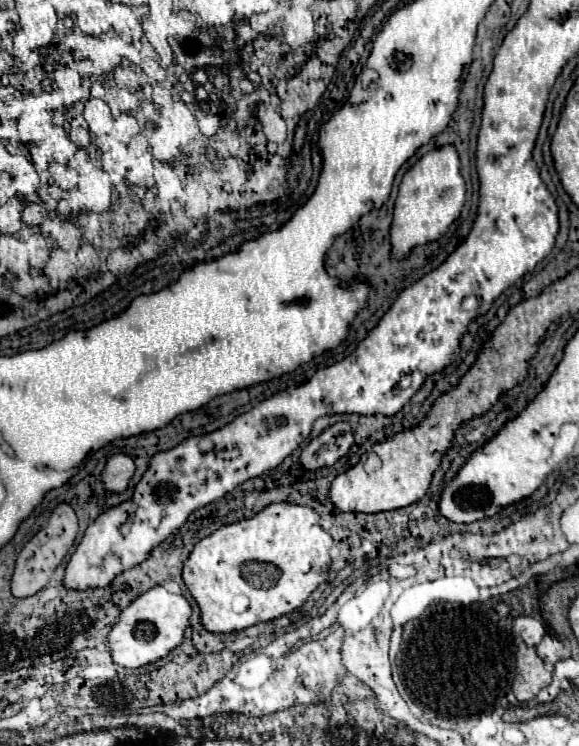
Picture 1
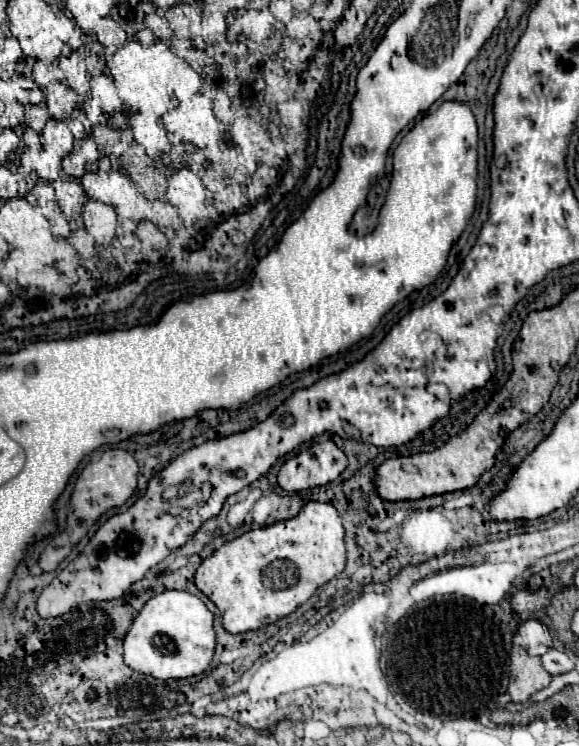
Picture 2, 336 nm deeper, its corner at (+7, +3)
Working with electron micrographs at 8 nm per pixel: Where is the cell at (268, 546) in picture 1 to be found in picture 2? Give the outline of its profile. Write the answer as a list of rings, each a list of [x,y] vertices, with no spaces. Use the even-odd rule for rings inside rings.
[[[308,502],[294,518],[274,522],[270,526],[250,530],[214,550],[202,560],[194,574],[196,588],[206,594],[222,614],[222,624],[230,634],[240,634],[248,630],[258,630],[268,626],[288,614],[292,614],[300,604],[304,604],[318,586],[330,582],[336,574],[344,570],[346,546],[342,520],[332,504]]]

